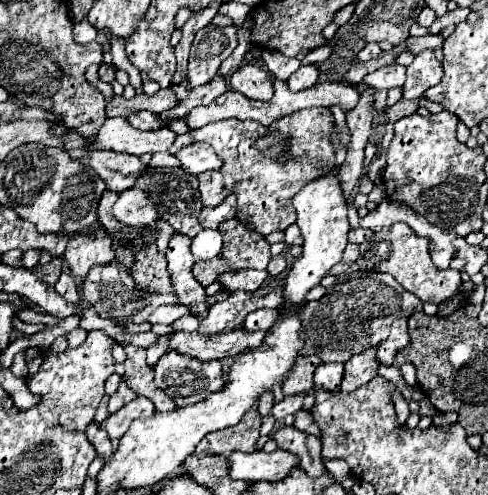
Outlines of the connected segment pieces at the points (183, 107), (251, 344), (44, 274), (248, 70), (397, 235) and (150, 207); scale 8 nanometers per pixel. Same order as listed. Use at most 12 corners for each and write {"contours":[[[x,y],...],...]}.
{"contours":[[[215,76],[193,89],[163,120],[184,118],[192,108],[208,105],[226,91]],[[178,331],[168,349],[200,361],[236,357],[264,345],[268,331],[218,335]],[[62,259],[42,265],[36,275],[54,287],[62,273]],[[252,63],[230,77],[230,87],[248,99],[274,95],[272,75]],[[396,223],[360,243],[362,271],[390,273],[424,303],[452,299],[456,269]],[[144,189],[118,197],[114,217],[124,225],[152,227],[158,205]]]}

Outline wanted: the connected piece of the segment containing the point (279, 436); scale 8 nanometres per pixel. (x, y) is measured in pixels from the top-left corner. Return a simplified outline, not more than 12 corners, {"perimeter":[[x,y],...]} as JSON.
{"perimeter":[[280,427],[261,436],[257,450],[273,439],[294,451],[310,477],[326,473],[322,443],[296,427]]}

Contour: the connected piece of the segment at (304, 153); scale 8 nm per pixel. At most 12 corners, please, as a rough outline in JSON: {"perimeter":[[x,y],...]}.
{"perimeter":[[310,107],[260,127],[226,119],[178,135],[224,159],[240,221],[296,223],[292,197],[334,159],[332,113]]}

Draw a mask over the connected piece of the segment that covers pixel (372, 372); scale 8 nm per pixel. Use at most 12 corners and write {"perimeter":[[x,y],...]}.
{"perimeter":[[378,347],[346,363],[342,391],[366,385],[378,375]]}

